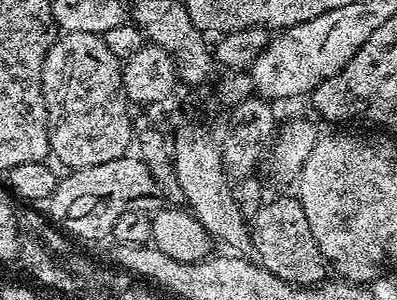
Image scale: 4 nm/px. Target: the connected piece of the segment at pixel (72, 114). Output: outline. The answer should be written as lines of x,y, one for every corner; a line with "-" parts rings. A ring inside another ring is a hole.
87,32
62,33
48,51
42,68
48,139
51,154
67,170
95,167
126,156
134,129
131,110
126,110
122,66
101,36

